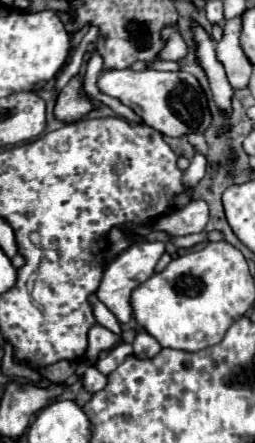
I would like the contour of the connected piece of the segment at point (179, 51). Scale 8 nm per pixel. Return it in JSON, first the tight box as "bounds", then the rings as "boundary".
{"bounds":[159,27,187,61],"boundary":[[[167,27],[163,29],[163,37],[167,41],[167,47],[161,51],[159,59],[167,59],[167,61],[179,61],[181,57],[185,57],[187,53],[187,45],[179,35],[177,27]]]}

